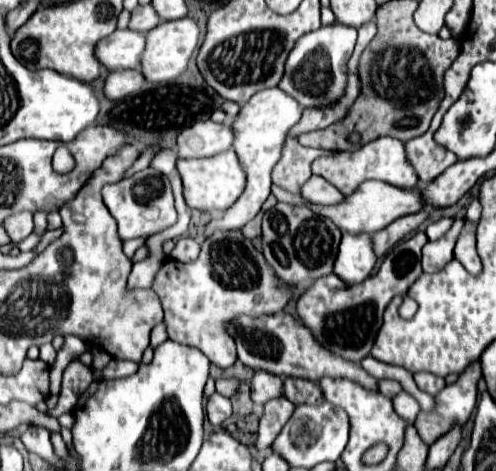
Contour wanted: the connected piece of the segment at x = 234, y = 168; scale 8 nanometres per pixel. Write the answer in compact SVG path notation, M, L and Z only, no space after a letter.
M226 150L216 156L204 158L180 158L179 156L176 168L178 168L182 184L184 184L186 204L196 210L230 208L238 200L238 196L242 194L242 188L246 184L246 174L242 174L242 166L238 166L238 156L234 154L234 150Z

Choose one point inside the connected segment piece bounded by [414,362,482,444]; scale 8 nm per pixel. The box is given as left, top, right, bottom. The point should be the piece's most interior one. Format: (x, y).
(455, 403)

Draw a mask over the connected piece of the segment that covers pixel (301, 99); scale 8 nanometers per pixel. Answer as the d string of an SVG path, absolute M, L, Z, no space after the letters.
M340 22L320 26L296 40L284 64L284 76L278 84L280 90L290 94L300 106L326 106L344 96L346 88L346 62L356 44L356 30Z

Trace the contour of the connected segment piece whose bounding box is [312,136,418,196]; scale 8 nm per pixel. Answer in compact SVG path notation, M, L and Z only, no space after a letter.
M390 136L372 140L352 152L338 150L328 156L320 156L312 162L312 174L326 178L330 184L334 184L346 196L350 192L354 192L354 188L358 184L362 184L364 180L382 180L382 182L388 182L388 184L398 186L402 190L412 190L414 186L418 186L418 176L414 174L414 168L406 162L404 144L396 138L390 138Z

